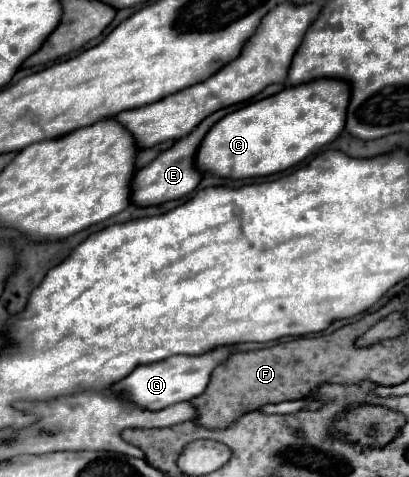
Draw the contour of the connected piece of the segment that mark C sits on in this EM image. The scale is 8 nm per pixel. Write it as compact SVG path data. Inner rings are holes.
M320 78L246 104L244 108L226 114L208 130L196 150L194 166L202 174L218 174L234 180L284 172L318 152L344 130L348 100L350 86L346 82Z

